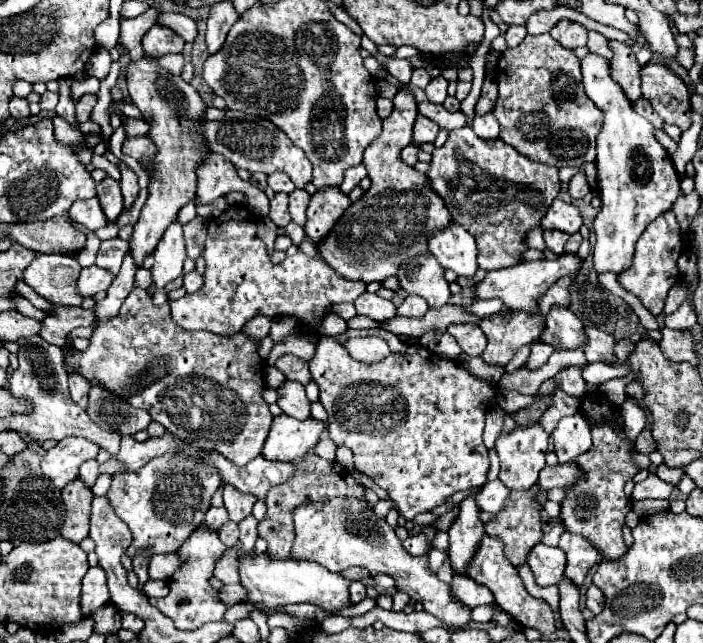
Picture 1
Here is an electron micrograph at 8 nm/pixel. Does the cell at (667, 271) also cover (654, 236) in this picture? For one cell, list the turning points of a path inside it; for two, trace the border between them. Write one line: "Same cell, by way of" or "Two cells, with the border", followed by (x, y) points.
Same cell, by way of (658, 253)

